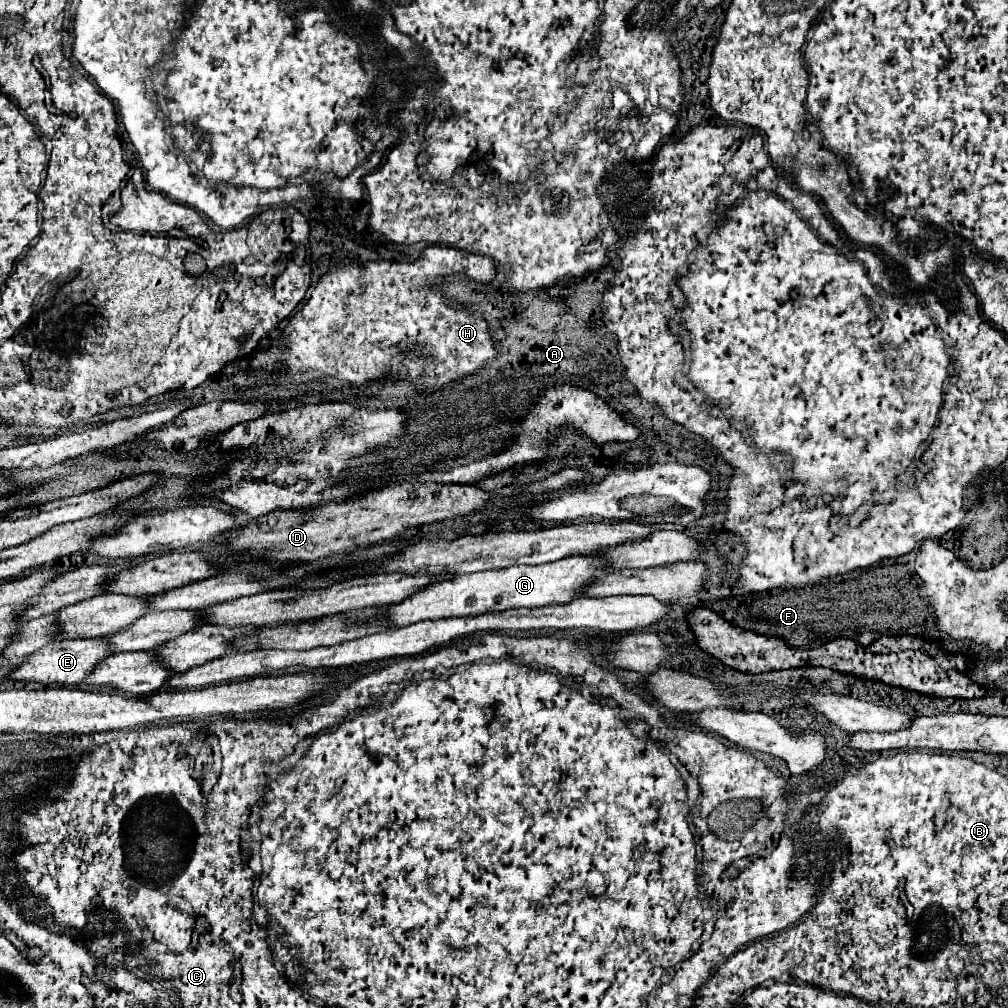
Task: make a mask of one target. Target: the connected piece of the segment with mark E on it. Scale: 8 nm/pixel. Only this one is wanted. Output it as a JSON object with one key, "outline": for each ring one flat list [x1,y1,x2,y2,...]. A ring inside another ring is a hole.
{"outline":[[102,635,94,637,94,639,56,641,56,643,48,643,46,647,34,651,30,657,26,657,10,675,6,675,6,679,8,681,24,681,24,683,36,681,36,683,44,683,44,685,52,685,52,683,78,685,108,655,110,655,110,651,108,651]]}

